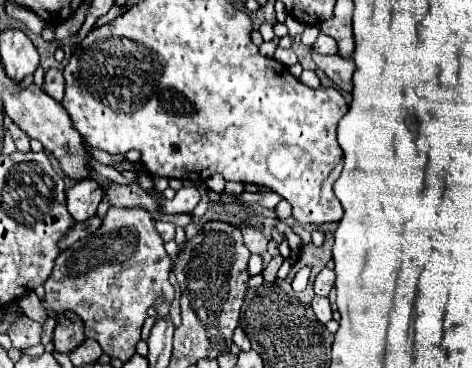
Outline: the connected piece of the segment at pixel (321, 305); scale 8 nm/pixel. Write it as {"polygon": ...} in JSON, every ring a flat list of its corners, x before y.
{"polygon":[[316,296,312,300,312,308,314,308,314,314,318,318,318,322,326,324,332,320,332,308,330,308,330,300,324,298,324,296]]}

